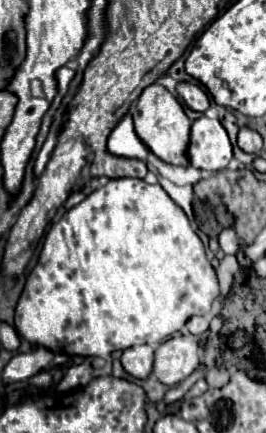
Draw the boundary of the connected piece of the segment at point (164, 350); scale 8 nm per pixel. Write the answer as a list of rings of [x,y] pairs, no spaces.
[[[175,336],[155,350],[153,374],[165,386],[175,386],[199,368],[197,336]]]

